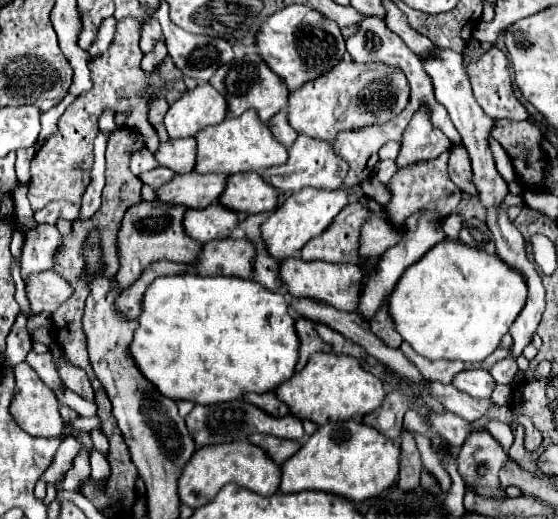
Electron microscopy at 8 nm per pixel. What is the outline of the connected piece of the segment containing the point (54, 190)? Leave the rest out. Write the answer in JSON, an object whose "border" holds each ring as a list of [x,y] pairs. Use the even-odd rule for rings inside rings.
{"border":[[[124,18],[118,22],[116,36],[106,52],[92,58],[88,68],[92,72],[92,90],[80,94],[68,110],[60,118],[60,128],[54,136],[50,136],[44,146],[38,150],[38,154],[32,160],[32,184],[28,188],[28,200],[32,204],[32,210],[38,210],[46,206],[50,200],[68,198],[72,202],[80,202],[86,186],[90,184],[90,168],[94,164],[92,154],[92,142],[98,134],[98,116],[104,108],[114,108],[116,112],[128,114],[128,126],[130,130],[138,132],[146,140],[146,148],[155,154],[160,144],[154,128],[150,128],[150,122],[146,120],[148,102],[142,92],[148,90],[148,74],[140,70],[142,50],[138,46],[138,32],[140,24],[134,18]]]}

